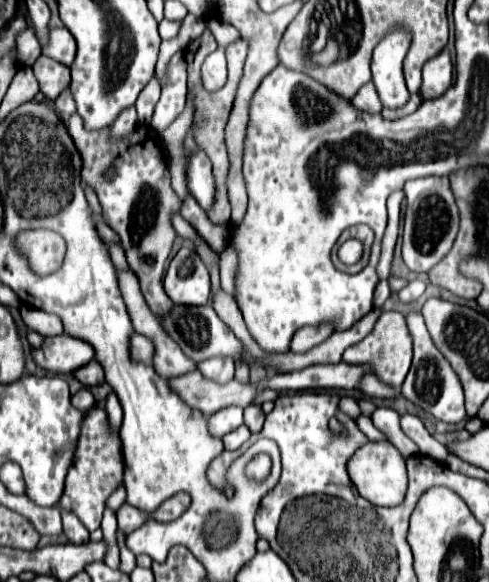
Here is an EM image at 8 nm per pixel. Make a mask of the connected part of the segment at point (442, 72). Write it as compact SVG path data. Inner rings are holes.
M448 49L432 57L422 69L422 99L436 99L444 95L444 91L448 91L452 85L452 71L454 63Z

